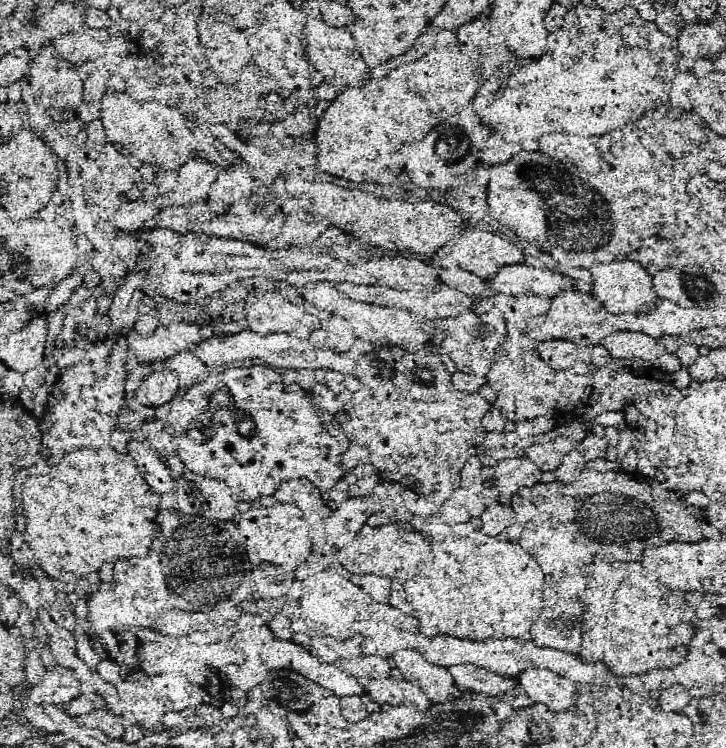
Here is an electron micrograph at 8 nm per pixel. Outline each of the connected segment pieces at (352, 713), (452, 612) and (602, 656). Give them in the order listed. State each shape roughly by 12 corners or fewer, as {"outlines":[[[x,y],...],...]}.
{"outlines":[[[362,694],[344,696],[342,712],[350,722],[368,716],[366,698]],[[410,520],[422,636],[526,638],[544,572],[470,524]],[[596,562],[580,658],[684,662],[694,610],[640,562]]]}

